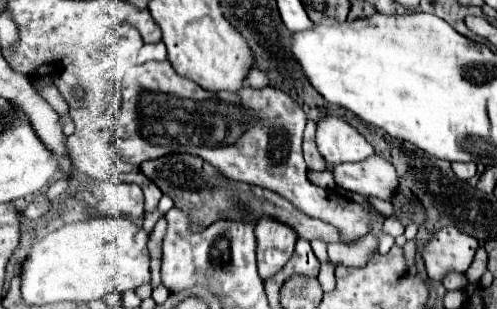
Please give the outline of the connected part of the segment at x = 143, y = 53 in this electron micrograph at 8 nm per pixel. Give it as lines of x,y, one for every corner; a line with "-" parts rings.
155,43
155,45
143,45
137,53
137,63
145,63
145,61
165,61
167,57
165,45
163,43

